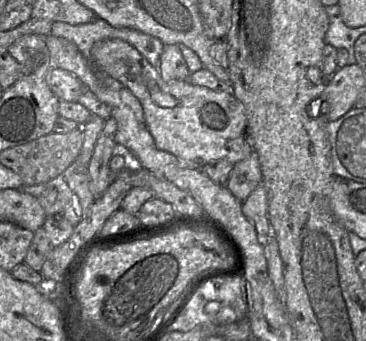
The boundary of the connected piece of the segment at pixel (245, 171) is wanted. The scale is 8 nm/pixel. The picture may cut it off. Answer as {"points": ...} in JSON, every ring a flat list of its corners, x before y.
{"points":[[253,152,234,164,226,182,227,189,241,202,262,182,262,171,257,154]]}

